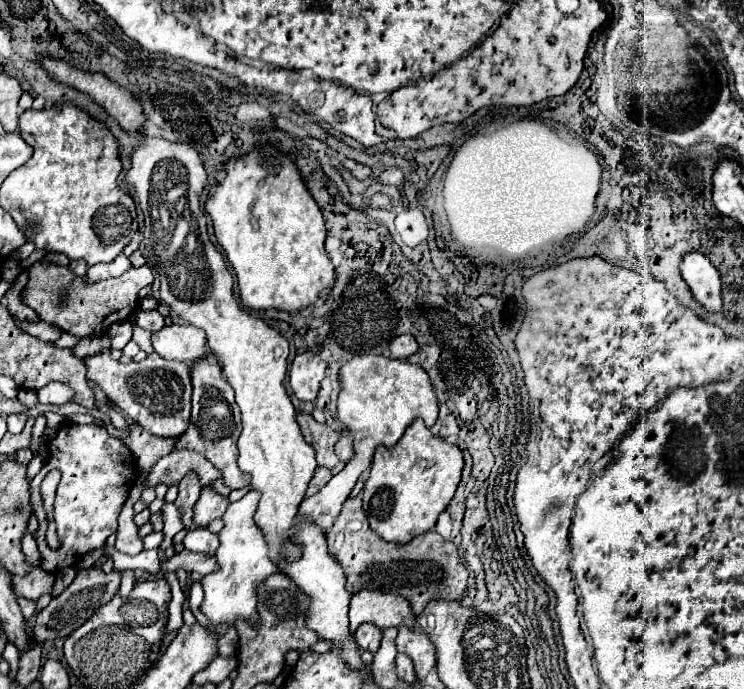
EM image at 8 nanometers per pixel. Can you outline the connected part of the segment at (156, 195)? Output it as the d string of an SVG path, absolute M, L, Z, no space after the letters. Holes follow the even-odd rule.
M149 132L137 136L137 140L139 140L139 146L135 148L135 152L133 152L133 156L131 156L133 166L131 166L131 170L127 172L127 178L125 178L125 180L127 180L127 184L135 186L135 194L137 194L137 198L139 198L139 208L141 208L141 212L143 212L143 216L145 216L145 248L149 248L149 252L147 252L147 262L149 262L151 266L155 266L157 272L159 272L159 278L161 278L161 302L165 302L165 304L171 308L171 312L177 314L179 318L183 318L185 322L189 322L189 324L193 324L193 326L205 330L205 334L207 334L207 346L209 346L209 350L213 352L215 360L223 366L223 374L225 374L227 382L231 384L231 388L235 390L235 402L237 402L237 406L241 408L241 420L243 420L243 430L241 430L241 436L239 436L239 468L251 474L251 486L253 486L255 490L261 492L261 502L259 502L257 512L255 512L255 524L257 524L257 528L259 528L259 530L265 534L265 538L267 538L271 562L279 568L279 572L287 574L287 576L291 578L291 582L309 598L305 626L307 626L309 630L313 630L313 632L319 636L319 640L331 642L331 644L333 644L333 650L339 652L339 658L341 658L351 670L355 670L355 672L365 670L365 664L361 662L361 656L359 656L359 646L353 642L353 638L351 638L351 634L349 634L347 610L349 610L351 594L345 590L347 574L343 572L343 568L339 566L339 562L337 562L333 556L329 556L325 532L323 532L319 526L315 526L307 516L299 516L299 506L301 506L301 502L305 500L305 492L307 492L307 486L309 486L309 482L311 482L311 478L313 478L313 474L315 474L317 460L315 460L315 450L313 450L313 446L309 446L309 444L305 442L305 438L303 438L303 434L301 434L301 430L299 430L299 424L297 424L297 420L295 420L295 408L293 408L291 398L287 396L287 390L285 390L285 386L283 386L285 372L287 372L289 342L287 342L277 330L273 330L271 326L267 326L259 316L253 316L253 314L249 314L247 310L243 310L243 308L237 304L235 296L233 296L233 276L231 276L231 272L227 270L221 252L213 246L213 242L211 242L209 236L207 236L207 222L205 222L205 214L203 214L201 204L199 204L199 196L201 196L201 192L203 192L203 186L205 186L205 180L207 180L207 172L205 172L205 168L203 168L203 160L201 160L199 154L193 150L193 146L183 144L183 142L167 142L167 140L163 140L163 138L151 136ZM285 542L293 542L293 544L297 544L297 546L301 548L301 558L299 558L299 560L293 560L293 562L287 562L287 560L285 560L285 554L283 554L283 544L285 544Z

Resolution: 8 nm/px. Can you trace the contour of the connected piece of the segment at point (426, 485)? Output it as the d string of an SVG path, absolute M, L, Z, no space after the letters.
M415 420L405 430L405 436L393 446L379 446L371 464L371 474L361 492L363 510L371 528L383 540L395 540L399 544L409 542L413 536L431 530L437 516L451 502L463 470L463 454L459 446L433 436L423 420Z

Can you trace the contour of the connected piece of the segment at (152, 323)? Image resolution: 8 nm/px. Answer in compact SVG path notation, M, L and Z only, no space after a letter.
M137 312L135 324L149 330L149 332L157 332L163 328L163 316L159 312Z

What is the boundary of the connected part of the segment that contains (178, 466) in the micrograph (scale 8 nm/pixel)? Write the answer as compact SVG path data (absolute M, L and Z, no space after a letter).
M173 450L153 466L153 470L149 472L147 484L177 486L179 480L185 476L185 472L191 472L191 470L199 474L201 484L209 484L221 478L221 472L217 472L215 466L207 458L203 458L203 454L191 452L191 450Z

